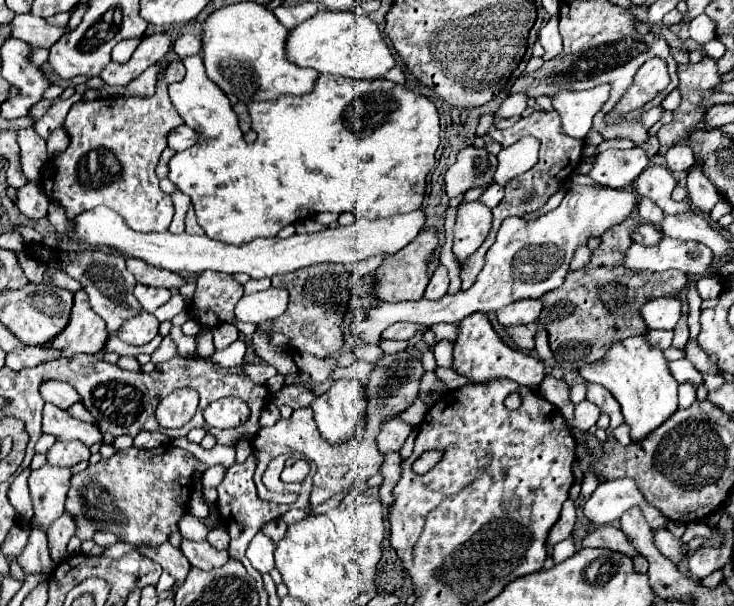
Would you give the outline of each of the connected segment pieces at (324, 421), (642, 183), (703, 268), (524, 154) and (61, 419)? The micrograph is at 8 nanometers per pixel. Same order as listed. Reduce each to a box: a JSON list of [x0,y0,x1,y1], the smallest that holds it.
[[311,378,365,444],[633,164,691,212],[623,236,713,278],[495,136,539,186],[41,404,101,446]]

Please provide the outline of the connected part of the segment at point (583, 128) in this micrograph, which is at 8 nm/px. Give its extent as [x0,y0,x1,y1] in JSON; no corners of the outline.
[553,86,609,138]

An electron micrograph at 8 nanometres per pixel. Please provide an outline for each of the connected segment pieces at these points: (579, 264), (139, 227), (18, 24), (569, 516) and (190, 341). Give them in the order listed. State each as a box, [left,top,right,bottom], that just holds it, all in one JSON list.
[[571,246,589,270],[43,60,185,232],[13,14,67,48],[549,500,575,544],[169,326,195,354]]

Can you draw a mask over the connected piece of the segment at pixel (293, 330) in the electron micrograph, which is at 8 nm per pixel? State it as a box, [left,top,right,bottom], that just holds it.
[273,264,351,358]

